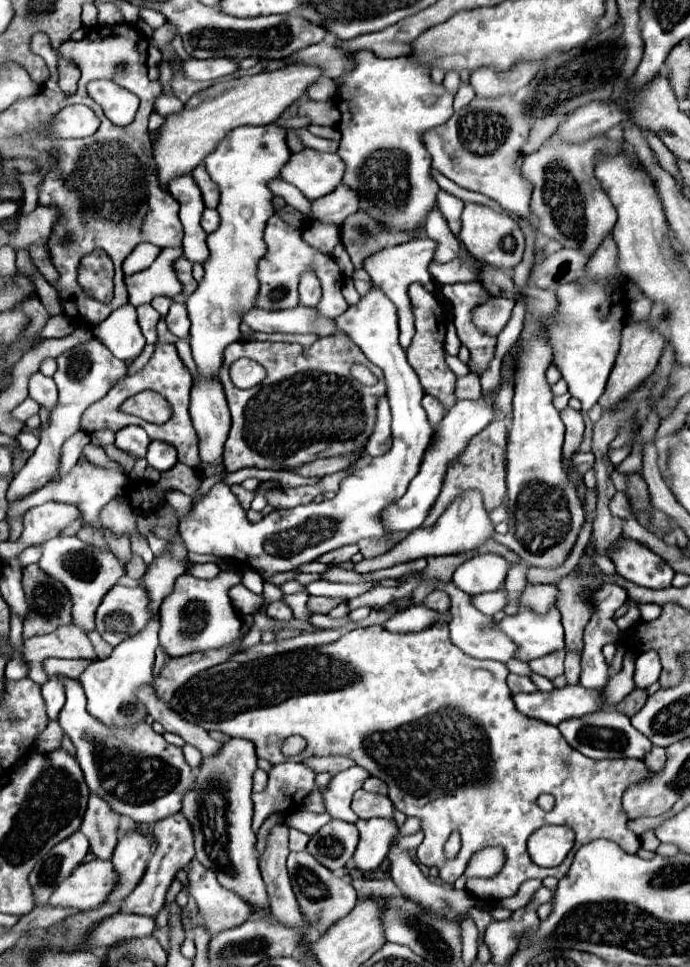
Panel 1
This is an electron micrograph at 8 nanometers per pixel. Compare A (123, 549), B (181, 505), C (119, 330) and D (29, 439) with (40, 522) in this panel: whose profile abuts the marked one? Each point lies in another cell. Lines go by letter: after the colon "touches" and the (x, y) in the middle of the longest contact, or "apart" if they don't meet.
A: apart
B: apart
C: apart
D: apart

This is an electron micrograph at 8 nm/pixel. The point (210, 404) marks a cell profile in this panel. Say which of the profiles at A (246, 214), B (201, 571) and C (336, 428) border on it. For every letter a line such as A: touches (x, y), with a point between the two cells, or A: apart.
A: touches (209, 378)
B: apart
C: touches (230, 415)

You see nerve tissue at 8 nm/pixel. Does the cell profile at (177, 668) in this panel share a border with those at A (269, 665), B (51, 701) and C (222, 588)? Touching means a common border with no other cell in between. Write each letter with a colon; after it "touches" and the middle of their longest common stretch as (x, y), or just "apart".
A: touches (196, 675)
B: apart
C: touches (204, 650)

